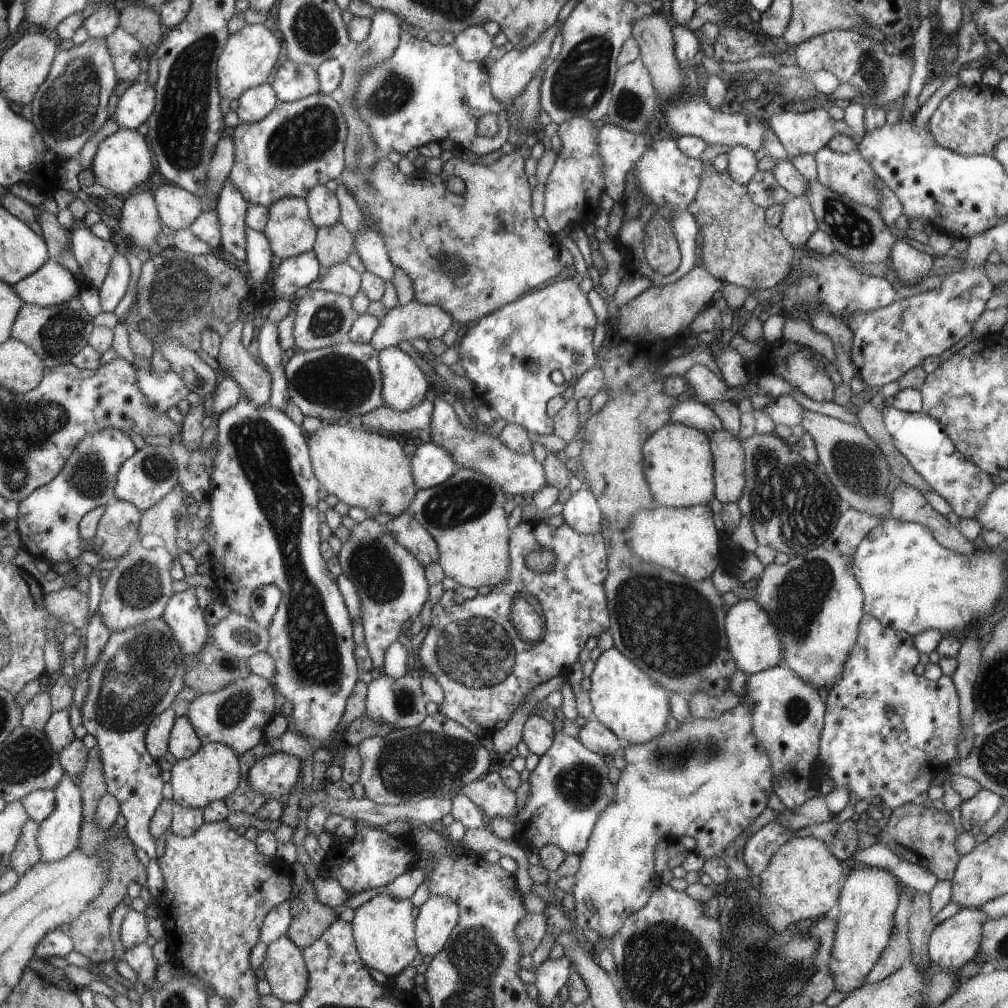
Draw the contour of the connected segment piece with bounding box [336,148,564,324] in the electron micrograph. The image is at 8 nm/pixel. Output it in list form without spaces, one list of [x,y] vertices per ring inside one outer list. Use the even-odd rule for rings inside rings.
[[[514,149],[487,166],[452,157],[443,164],[440,174],[435,175],[426,174],[424,169],[404,175],[396,163],[381,155],[370,171],[345,167],[336,181],[349,188],[364,215],[368,217],[371,214],[373,229],[384,237],[392,264],[402,268],[410,277],[415,290],[414,298],[423,305],[440,306],[456,324],[470,324],[558,276],[564,267],[560,260],[556,260],[560,244],[536,226],[521,150]],[[449,176],[459,176],[466,182],[466,190],[462,194],[454,194],[446,188],[444,182]],[[442,256],[459,259],[465,265],[463,275],[442,274]]]

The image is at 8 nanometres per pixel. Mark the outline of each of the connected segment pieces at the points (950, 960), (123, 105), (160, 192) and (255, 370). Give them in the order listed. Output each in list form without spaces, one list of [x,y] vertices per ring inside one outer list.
[[[963,907],[950,918],[947,918],[934,927],[929,938],[929,958],[945,969],[960,970],[968,961],[978,959],[982,931],[989,916],[980,908]]]
[[[138,80],[121,96],[114,118],[122,129],[137,130],[142,122],[147,122],[156,106],[156,89],[147,80]]]
[[[164,184],[154,191],[162,224],[177,231],[189,226],[204,212],[202,201],[194,193],[175,184]]]
[[[236,323],[230,326],[227,334],[221,338],[220,351],[217,356],[219,366],[226,370],[228,374],[240,385],[243,395],[248,397],[253,404],[262,407],[270,400],[272,377],[270,371],[258,365],[252,355],[248,353],[247,348],[240,341],[242,336],[242,326],[236,326]]]

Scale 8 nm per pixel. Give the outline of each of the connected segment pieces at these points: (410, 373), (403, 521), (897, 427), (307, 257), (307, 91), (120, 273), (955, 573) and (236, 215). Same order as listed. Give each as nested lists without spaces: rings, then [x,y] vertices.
[[[402,346],[382,349],[380,367],[384,374],[381,393],[385,398],[385,406],[395,411],[410,410],[424,401],[428,392],[426,376]]]
[[[407,512],[394,517],[386,524],[400,544],[404,545],[422,565],[436,564],[441,555],[437,541],[432,533],[417,519]]]
[[[882,407],[885,427],[894,446],[910,461],[916,472],[950,504],[961,518],[975,518],[986,499],[996,488],[992,477],[967,458],[953,443],[945,425],[925,413],[904,412],[892,407]]]
[[[313,249],[295,257],[288,257],[275,269],[274,291],[277,298],[290,298],[297,290],[319,277],[321,264]]]
[[[290,59],[278,68],[271,84],[280,101],[295,101],[319,92],[317,69]]]
[[[116,253],[111,271],[105,283],[99,288],[101,306],[105,312],[114,312],[118,304],[124,300],[128,280],[130,280],[130,264],[124,254]]]
[[[884,518],[883,522],[877,524],[868,535],[862,539],[857,551],[853,554],[853,571],[856,573],[858,584],[861,585],[861,589],[865,593],[864,607],[865,613],[875,616],[883,625],[887,625],[890,628],[910,633],[911,635],[919,635],[921,632],[928,631],[930,629],[936,629],[943,634],[954,633],[954,630],[962,630],[966,628],[972,620],[979,620],[988,616],[994,610],[996,602],[1002,598],[1002,592],[1006,588],[1006,578],[1004,578],[1004,560],[1000,558],[1000,554],[993,551],[993,548],[978,550],[978,552],[970,553],[969,555],[959,555],[950,549],[945,549],[933,536],[933,533],[929,531],[923,524],[904,522],[895,518]]]
[[[226,179],[219,192],[215,211],[221,224],[221,247],[233,254],[239,265],[247,257],[245,216],[251,206],[236,185]]]

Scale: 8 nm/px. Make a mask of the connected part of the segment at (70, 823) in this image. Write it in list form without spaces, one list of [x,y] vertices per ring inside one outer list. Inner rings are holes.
[[[68,773],[60,784],[55,788],[57,792],[58,806],[56,810],[51,814],[49,819],[46,819],[41,824],[41,831],[39,839],[43,848],[43,860],[42,861],[59,861],[70,856],[81,846],[83,842],[83,824],[85,823],[85,796],[84,789],[81,787],[78,778]]]

